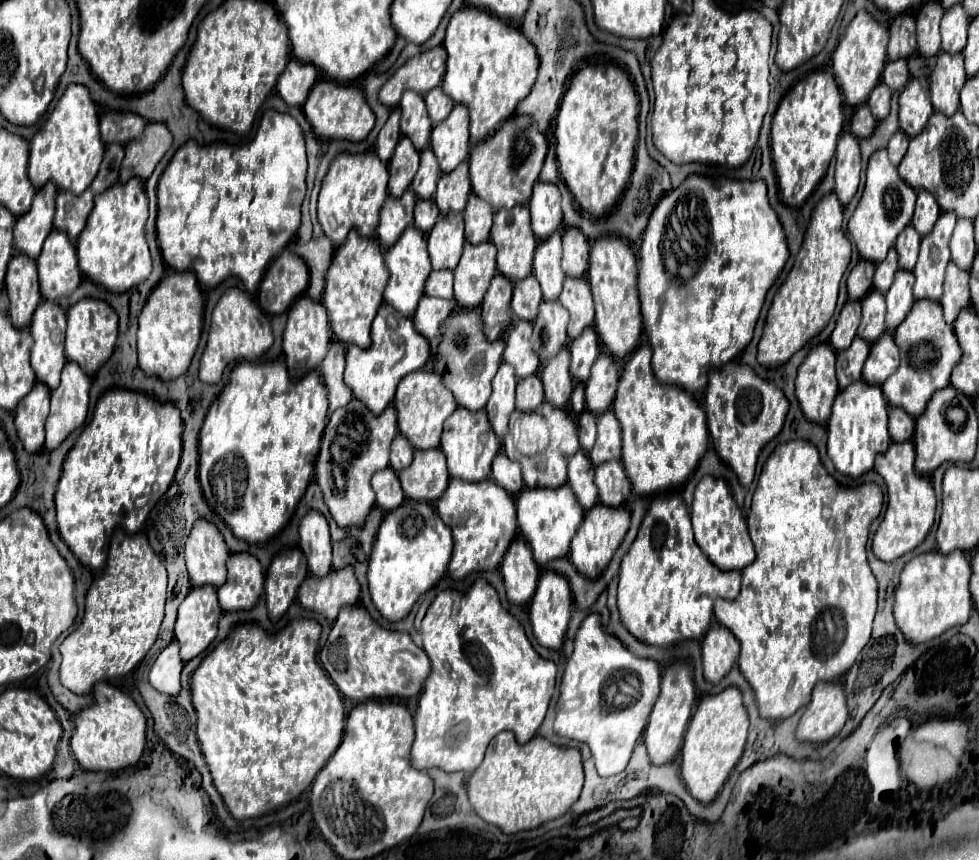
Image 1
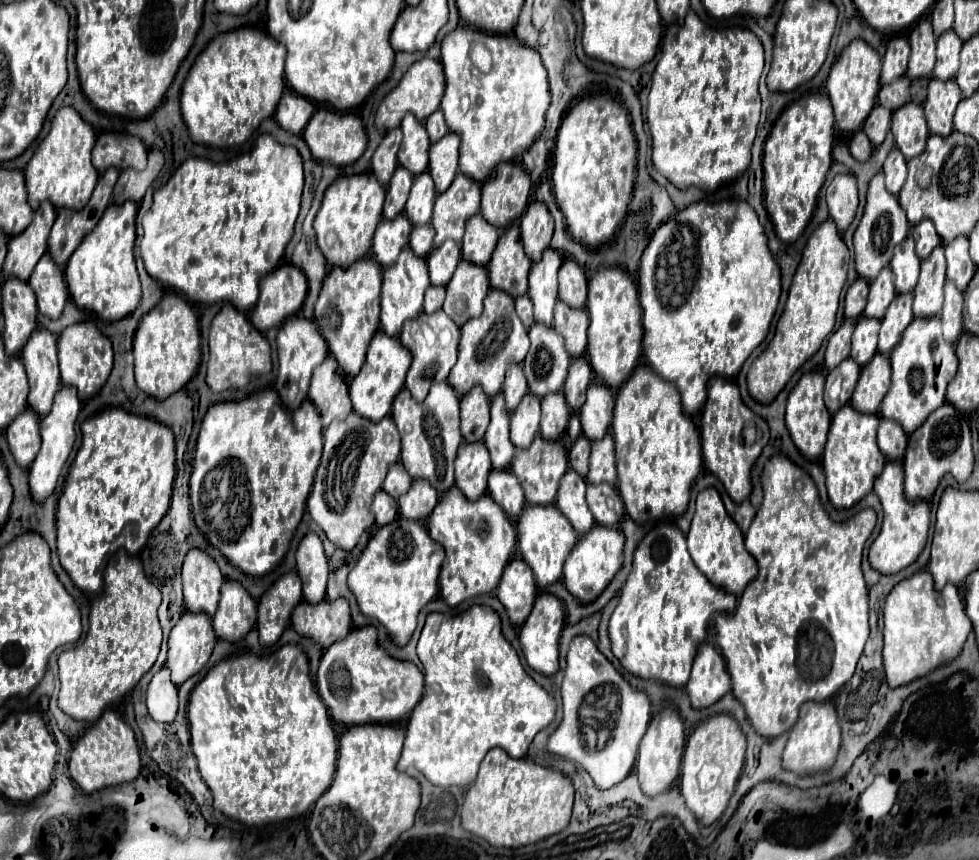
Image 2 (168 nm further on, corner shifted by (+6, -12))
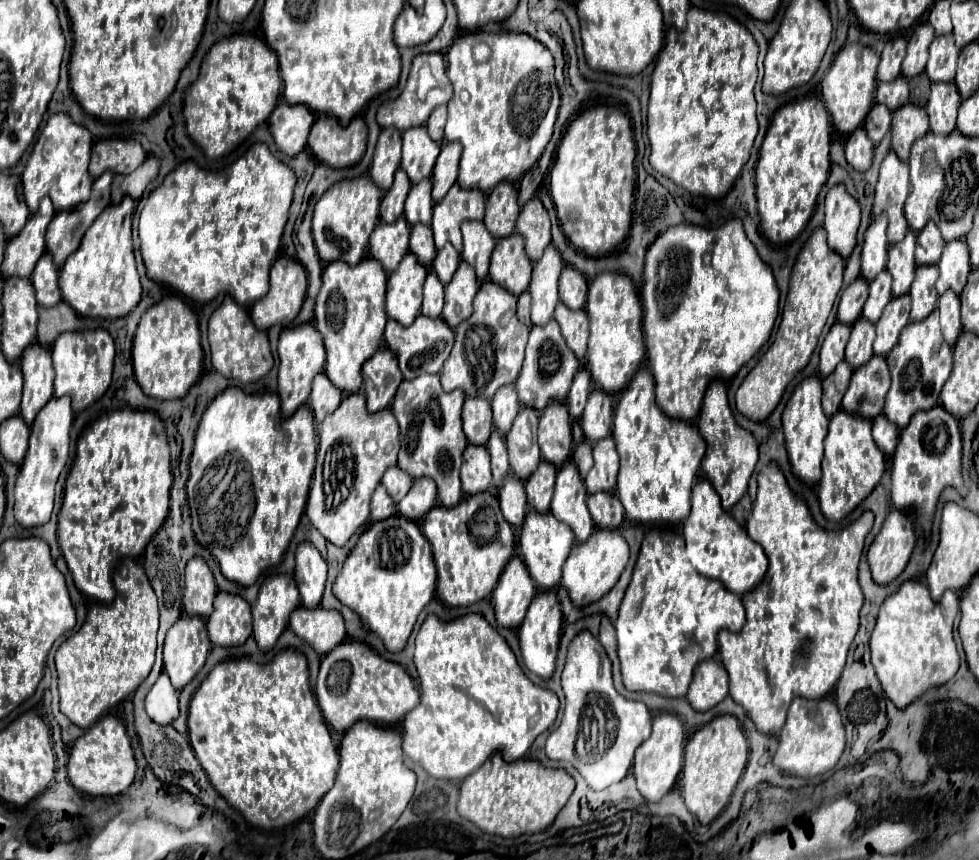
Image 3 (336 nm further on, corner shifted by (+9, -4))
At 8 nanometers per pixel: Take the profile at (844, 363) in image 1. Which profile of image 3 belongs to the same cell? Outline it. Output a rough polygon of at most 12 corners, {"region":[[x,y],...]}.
{"region":[[843,360],[823,384],[823,410],[829,418],[841,410],[851,366]]}

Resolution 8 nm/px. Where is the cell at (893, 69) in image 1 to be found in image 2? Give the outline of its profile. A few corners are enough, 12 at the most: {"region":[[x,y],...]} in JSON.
{"region":[[904,74],[878,92],[878,104],[898,110],[910,102],[910,78]]}

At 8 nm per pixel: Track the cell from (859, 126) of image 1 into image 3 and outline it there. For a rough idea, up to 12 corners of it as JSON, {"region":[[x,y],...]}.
{"region":[[863,128],[849,134],[845,158],[857,172],[873,162],[873,142]]}

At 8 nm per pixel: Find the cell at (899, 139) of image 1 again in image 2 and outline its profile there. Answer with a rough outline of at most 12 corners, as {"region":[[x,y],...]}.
{"region":[[892,148],[886,162],[886,190],[898,194],[906,180],[906,160]]}

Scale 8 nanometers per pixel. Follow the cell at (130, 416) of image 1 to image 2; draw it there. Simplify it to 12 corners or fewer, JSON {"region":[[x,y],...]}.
{"region":[[108,408],[56,508],[60,564],[100,592],[170,506],[172,430]]}

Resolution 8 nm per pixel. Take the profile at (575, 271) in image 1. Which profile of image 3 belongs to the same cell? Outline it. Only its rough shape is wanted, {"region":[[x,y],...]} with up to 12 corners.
{"region":[[565,266],[559,296],[567,308],[581,310],[587,278]]}

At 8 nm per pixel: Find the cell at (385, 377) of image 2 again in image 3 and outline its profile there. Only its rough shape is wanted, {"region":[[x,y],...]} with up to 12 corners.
{"region":[[389,348],[363,366],[369,412],[389,408],[403,376]]}

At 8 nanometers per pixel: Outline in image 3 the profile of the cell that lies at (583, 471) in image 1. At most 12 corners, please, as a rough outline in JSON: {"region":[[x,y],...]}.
{"region":[[575,464],[557,472],[551,514],[579,544],[595,530]]}

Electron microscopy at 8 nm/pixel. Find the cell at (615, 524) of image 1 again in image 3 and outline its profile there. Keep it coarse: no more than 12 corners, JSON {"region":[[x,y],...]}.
{"region":[[595,528],[571,548],[561,586],[583,608],[615,586],[629,546]]}

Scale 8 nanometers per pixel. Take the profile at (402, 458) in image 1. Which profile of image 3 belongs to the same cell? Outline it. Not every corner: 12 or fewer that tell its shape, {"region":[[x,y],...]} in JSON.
{"region":[[397,466],[387,468],[381,484],[399,500],[409,492],[413,478]]}

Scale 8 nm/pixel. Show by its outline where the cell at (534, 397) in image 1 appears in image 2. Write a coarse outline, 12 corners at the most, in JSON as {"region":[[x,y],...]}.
{"region":[[530,392],[510,414],[510,440],[528,448],[538,432],[540,400]]}

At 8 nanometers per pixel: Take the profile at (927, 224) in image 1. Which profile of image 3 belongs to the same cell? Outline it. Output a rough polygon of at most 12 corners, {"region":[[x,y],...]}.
{"region":[[935,224],[917,234],[917,266],[937,264],[943,238]]}

